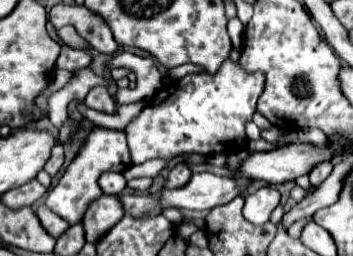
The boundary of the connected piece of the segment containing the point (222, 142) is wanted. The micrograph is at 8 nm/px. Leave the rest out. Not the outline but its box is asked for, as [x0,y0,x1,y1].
[126,59,264,163]

